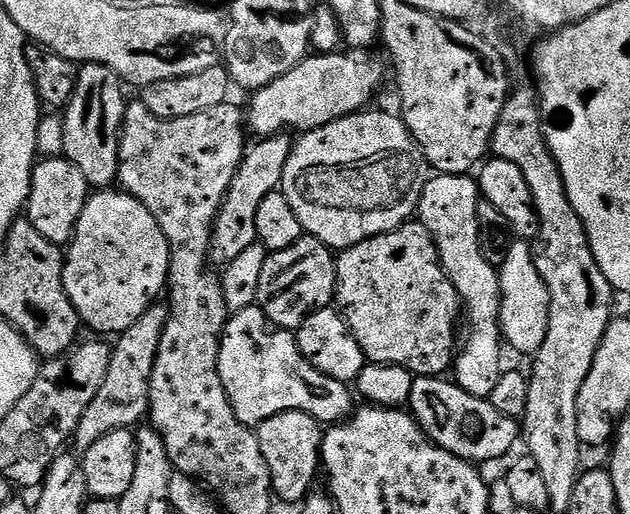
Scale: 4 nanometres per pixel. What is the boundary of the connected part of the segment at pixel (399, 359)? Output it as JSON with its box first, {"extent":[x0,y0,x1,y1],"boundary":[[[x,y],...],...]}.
{"extent":[334,220,462,378],"boundary":[[[409,220],[396,230],[391,230],[389,234],[379,234],[373,238],[367,238],[358,244],[354,244],[348,250],[339,251],[336,259],[336,296],[334,302],[340,313],[343,314],[344,319],[347,320],[348,327],[350,327],[353,336],[358,340],[365,359],[369,363],[377,362],[383,366],[401,366],[409,370],[413,376],[426,378],[444,376],[447,375],[447,370],[449,373],[453,369],[454,351],[458,346],[458,338],[456,342],[456,313],[461,313],[462,303],[460,294],[454,288],[454,284],[448,279],[448,274],[444,271],[444,266],[440,262],[440,253],[436,247],[436,242],[423,222]]]}

